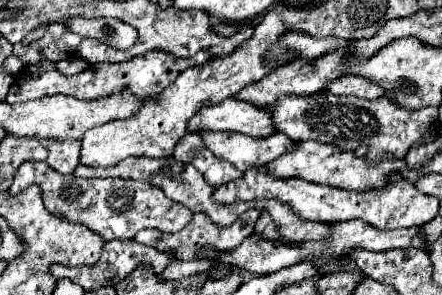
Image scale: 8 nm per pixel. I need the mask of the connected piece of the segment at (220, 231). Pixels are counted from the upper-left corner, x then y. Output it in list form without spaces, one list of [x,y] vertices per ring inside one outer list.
[[[251,208],[251,210],[243,212],[231,226],[213,226],[213,222],[207,218],[207,214],[199,212],[193,216],[193,220],[181,232],[167,234],[161,230],[143,230],[135,236],[135,240],[141,244],[147,244],[147,246],[155,246],[157,250],[163,250],[163,252],[177,252],[177,258],[195,260],[201,246],[215,246],[217,250],[225,250],[225,252],[235,250],[243,242],[243,238],[249,238],[253,234],[253,228],[255,228],[255,222],[259,216],[261,216],[261,212]]]

